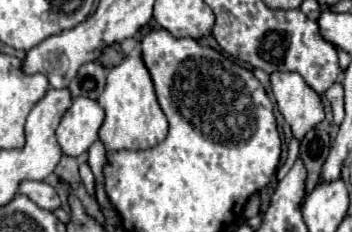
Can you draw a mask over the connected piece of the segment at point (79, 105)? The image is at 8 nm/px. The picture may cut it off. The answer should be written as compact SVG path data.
M76 97L56 129L62 153L78 157L88 151L88 147L98 139L98 129L102 123L104 109L88 97Z

